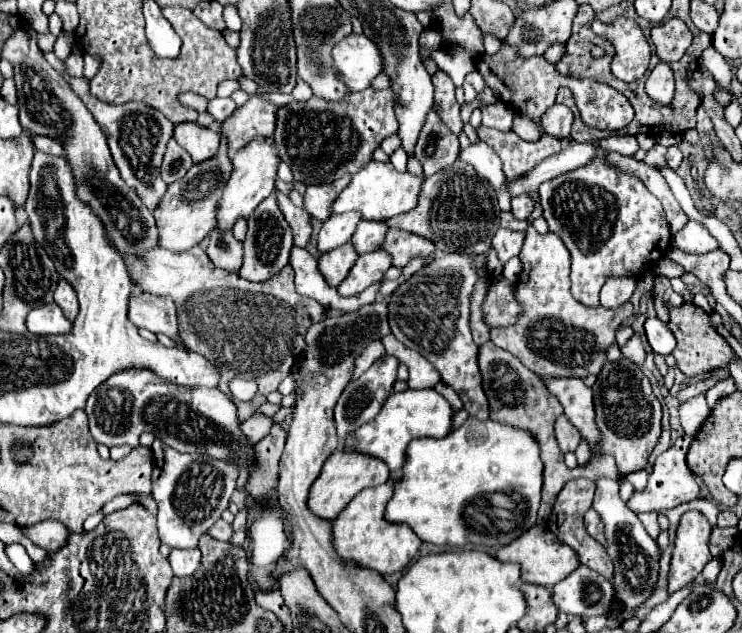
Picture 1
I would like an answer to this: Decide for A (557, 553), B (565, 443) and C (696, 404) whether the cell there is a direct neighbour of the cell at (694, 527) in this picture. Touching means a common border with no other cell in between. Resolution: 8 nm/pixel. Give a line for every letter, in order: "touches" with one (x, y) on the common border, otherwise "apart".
A: apart
B: apart
C: apart

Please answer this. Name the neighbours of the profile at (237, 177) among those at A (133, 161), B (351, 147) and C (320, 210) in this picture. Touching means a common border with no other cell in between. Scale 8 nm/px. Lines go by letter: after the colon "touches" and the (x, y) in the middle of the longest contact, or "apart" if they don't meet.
A: apart
B: touches (277, 149)
C: apart

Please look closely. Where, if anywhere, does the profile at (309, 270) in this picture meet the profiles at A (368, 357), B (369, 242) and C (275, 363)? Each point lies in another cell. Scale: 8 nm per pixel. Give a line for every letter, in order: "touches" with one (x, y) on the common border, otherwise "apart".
A: apart
B: apart
C: touches (305, 295)

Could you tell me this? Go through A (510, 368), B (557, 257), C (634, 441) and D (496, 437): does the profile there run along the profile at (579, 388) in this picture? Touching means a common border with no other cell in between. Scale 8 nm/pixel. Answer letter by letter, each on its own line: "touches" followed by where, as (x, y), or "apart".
A: touches (554, 395)
B: touches (563, 377)
C: touches (594, 419)
D: apart

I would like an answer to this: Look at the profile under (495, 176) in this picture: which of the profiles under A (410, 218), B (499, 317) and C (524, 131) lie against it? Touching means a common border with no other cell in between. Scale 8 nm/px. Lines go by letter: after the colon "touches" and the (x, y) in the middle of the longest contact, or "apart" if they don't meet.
A: touches (484, 179)
B: apart
C: apart

